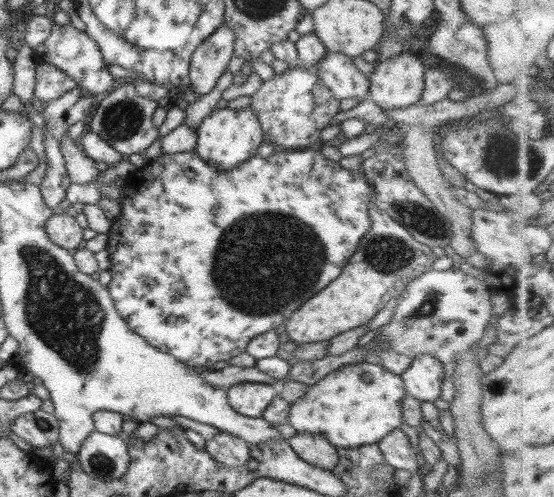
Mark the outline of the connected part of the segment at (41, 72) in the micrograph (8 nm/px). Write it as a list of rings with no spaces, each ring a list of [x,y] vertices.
[[[41,62],[36,66],[34,96],[43,101],[44,105],[76,87],[78,87],[76,81],[56,66],[46,62]]]

